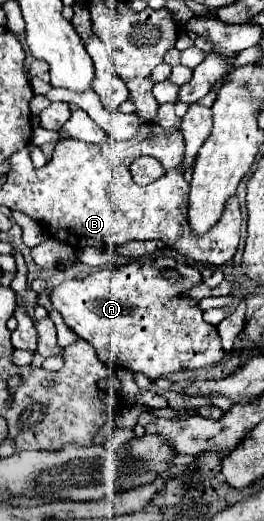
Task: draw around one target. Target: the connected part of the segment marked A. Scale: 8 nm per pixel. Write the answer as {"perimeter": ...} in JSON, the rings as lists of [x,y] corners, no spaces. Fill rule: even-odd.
{"perimeter":[[[164,257],[144,267],[104,267],[84,279],[64,281],[52,289],[50,299],[64,323],[96,349],[98,359],[106,367],[126,367],[156,381],[168,373],[200,369],[228,357],[216,327],[202,319],[196,301],[176,297],[176,293],[200,281],[202,275],[196,267]],[[164,271],[176,271],[182,281],[170,281]]]}

